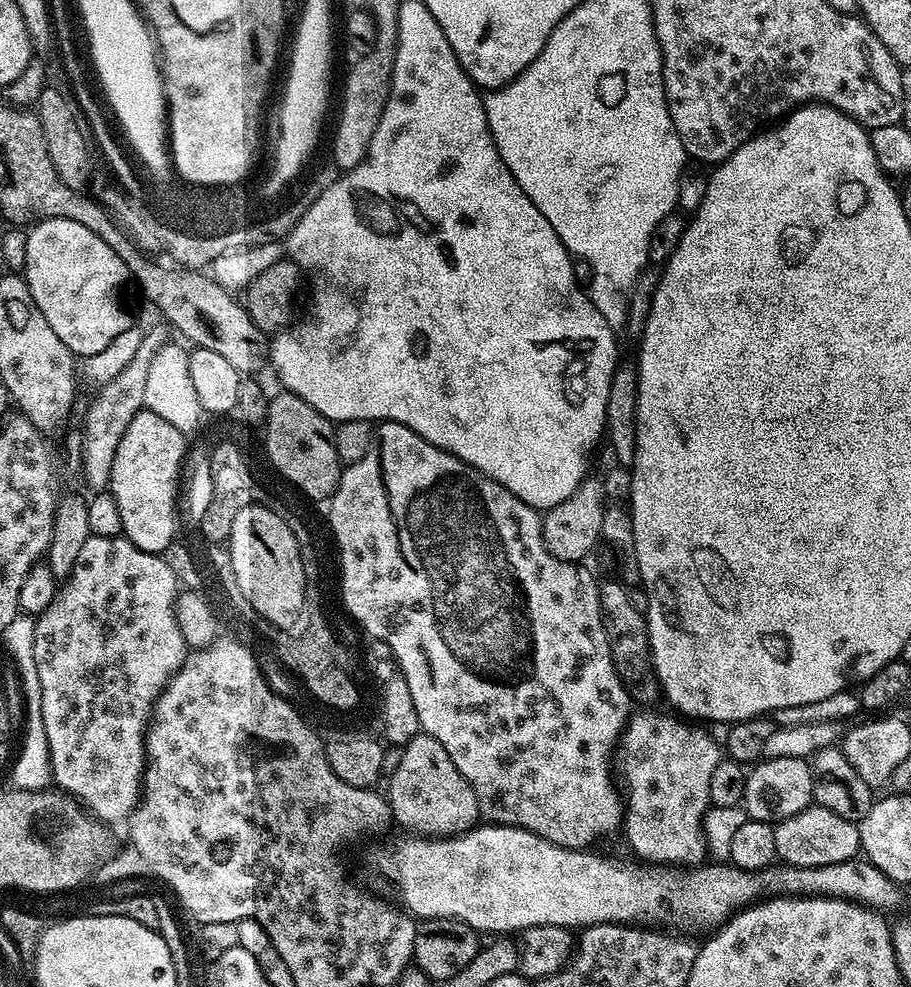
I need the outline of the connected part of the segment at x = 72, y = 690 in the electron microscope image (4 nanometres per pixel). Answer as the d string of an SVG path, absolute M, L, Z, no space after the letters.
M123 535L114 537L89 536L86 546L78 554L78 562L74 562L72 573L59 585L56 597L46 610L35 617L34 630L34 662L38 666L40 697L42 698L42 726L46 730L46 742L52 767L52 784L59 791L68 793L80 801L87 811L97 820L127 821L140 802L140 794L144 783L144 733L148 730L148 721L152 714L152 706L160 697L160 691L168 685L168 679L184 664L184 658L190 649L183 640L183 632L176 621L175 604L178 595L178 577L172 565L163 555L147 552L131 544Z

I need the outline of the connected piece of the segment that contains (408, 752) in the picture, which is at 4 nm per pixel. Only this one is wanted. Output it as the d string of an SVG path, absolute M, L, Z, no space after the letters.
M421 734L403 745L403 750L398 770L386 780L386 799L392 809L393 821L397 825L400 823L405 833L429 838L460 836L477 827L481 819L478 798L470 782L460 773L458 766L454 766L450 754L446 754L442 742Z

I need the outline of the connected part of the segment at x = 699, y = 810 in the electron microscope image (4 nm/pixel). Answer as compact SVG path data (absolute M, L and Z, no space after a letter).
M640 710L637 716L636 713L629 715L624 731L620 733L620 743L617 744L614 753L614 768L618 773L619 783L622 785L622 803L625 807L622 833L624 832L625 838L628 839L629 846L636 851L635 859L637 861L647 862L653 866L699 866L705 863L708 851L707 842L704 839L704 816L710 807L710 774L714 770L714 766L718 766L718 762L722 758L722 744L719 739L715 740L704 729L707 727L701 726L699 723L689 722L676 714L663 716L660 712L652 711L656 710Z

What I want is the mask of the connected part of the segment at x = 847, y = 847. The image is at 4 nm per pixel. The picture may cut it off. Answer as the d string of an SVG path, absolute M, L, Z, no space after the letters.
M813 803L806 810L779 821L774 827L776 855L784 864L795 868L834 866L834 862L857 859L860 852L860 830L853 821L826 810L821 804Z

